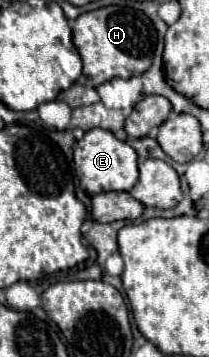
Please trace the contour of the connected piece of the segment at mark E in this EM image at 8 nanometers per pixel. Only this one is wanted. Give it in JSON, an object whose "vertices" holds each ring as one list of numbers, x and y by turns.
{"vertices":[[105,129,87,131,85,137,75,143,73,161,75,161,77,175,81,175,79,183,89,195,97,195,101,191,131,191,139,179,135,149,129,143,119,141,111,131,105,131]]}

